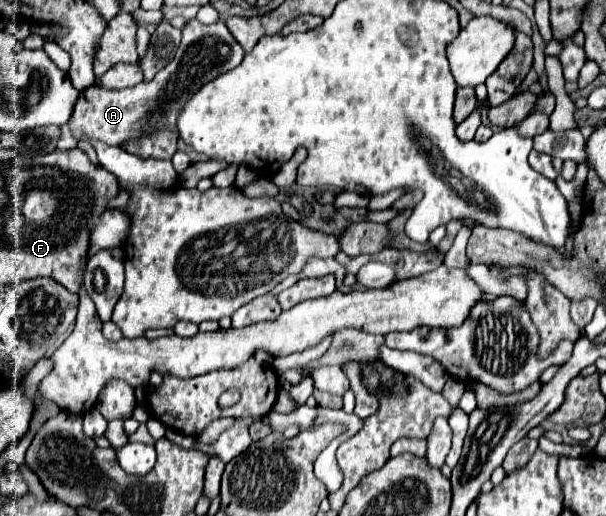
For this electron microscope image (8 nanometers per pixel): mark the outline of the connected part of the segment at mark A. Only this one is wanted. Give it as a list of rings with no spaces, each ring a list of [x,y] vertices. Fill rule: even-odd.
[[[191,19],[187,27],[183,29],[183,39],[173,61],[167,63],[153,77],[153,81],[143,81],[137,87],[119,89],[119,91],[103,89],[97,85],[85,89],[77,99],[69,127],[77,139],[87,135],[107,145],[121,145],[133,137],[143,135],[145,131],[149,133],[153,131],[155,123],[161,127],[165,125],[173,127],[175,117],[185,105],[185,101],[193,93],[197,93],[205,83],[227,73],[229,69],[235,69],[243,61],[243,57],[245,57],[243,47],[235,41],[235,37],[229,33],[223,21],[213,23],[213,27],[205,27],[197,19]],[[169,97],[173,99],[171,103],[167,103]],[[155,111],[157,111],[159,121],[155,119]]]

